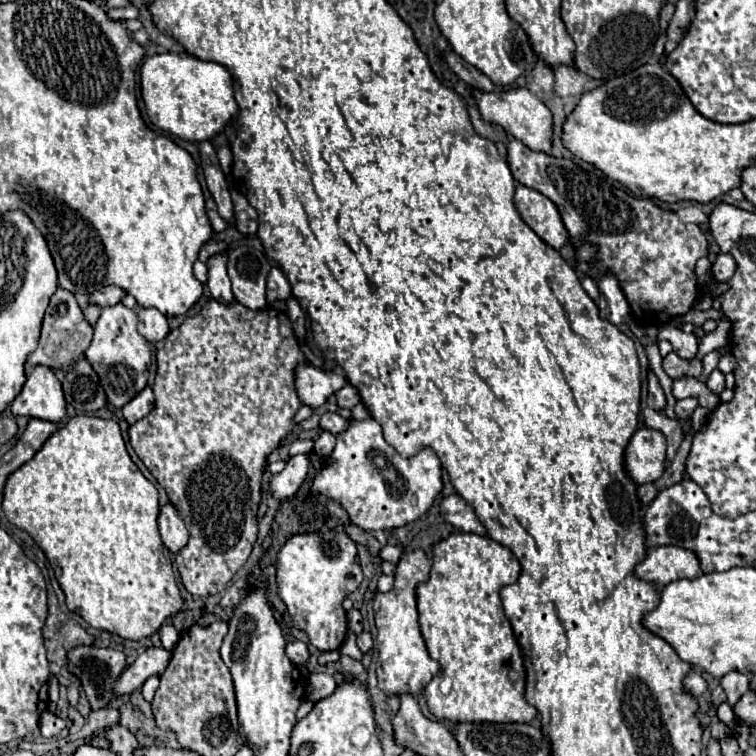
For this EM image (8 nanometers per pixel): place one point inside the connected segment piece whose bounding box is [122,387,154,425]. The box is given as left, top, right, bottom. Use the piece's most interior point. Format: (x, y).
(141, 405)

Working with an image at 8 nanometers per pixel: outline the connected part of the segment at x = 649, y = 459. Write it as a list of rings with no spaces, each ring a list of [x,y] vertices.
[[[638,429],[624,453],[624,467],[636,485],[656,481],[664,471],[666,439],[660,431]]]

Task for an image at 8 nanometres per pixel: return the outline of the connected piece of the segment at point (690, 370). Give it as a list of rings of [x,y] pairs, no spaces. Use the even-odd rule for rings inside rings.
[[[670,353],[668,357],[664,357],[664,371],[670,375],[670,379],[682,379],[682,377],[698,379],[702,373],[702,359],[694,357],[692,361],[684,361],[676,353]]]

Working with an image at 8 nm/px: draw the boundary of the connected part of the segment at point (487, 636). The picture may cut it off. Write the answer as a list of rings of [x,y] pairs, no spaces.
[[[458,533],[436,543],[432,557],[432,571],[428,583],[418,585],[418,615],[422,637],[428,653],[440,663],[440,675],[436,675],[426,687],[424,697],[430,713],[438,721],[480,721],[480,723],[530,723],[536,717],[536,709],[524,699],[526,691],[526,667],[524,653],[516,641],[512,625],[502,611],[500,589],[512,585],[520,577],[520,563],[512,551],[488,535]]]

